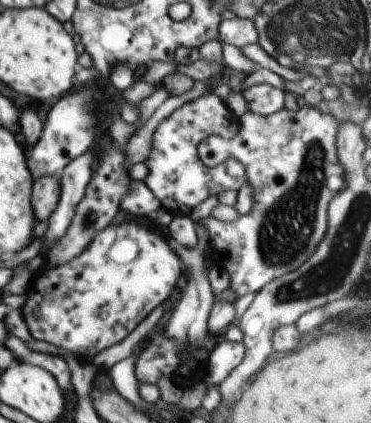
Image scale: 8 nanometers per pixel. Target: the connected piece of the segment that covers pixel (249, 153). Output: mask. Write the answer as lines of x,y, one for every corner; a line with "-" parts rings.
304,106
298,111
283,108
268,116
248,111
239,121
238,134
228,139
230,156
244,165
255,205
250,213
241,215
231,223
218,221
214,217
202,221
210,234
207,249
211,265
228,273
229,289
236,299
257,293
273,280
295,271
317,251
316,247
326,234
328,205
347,187
336,150
340,122
330,114

